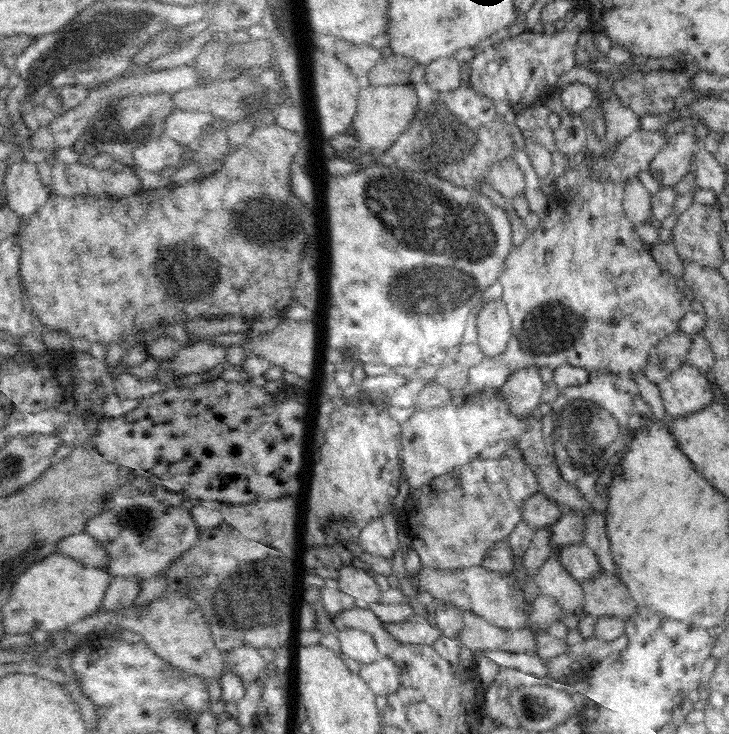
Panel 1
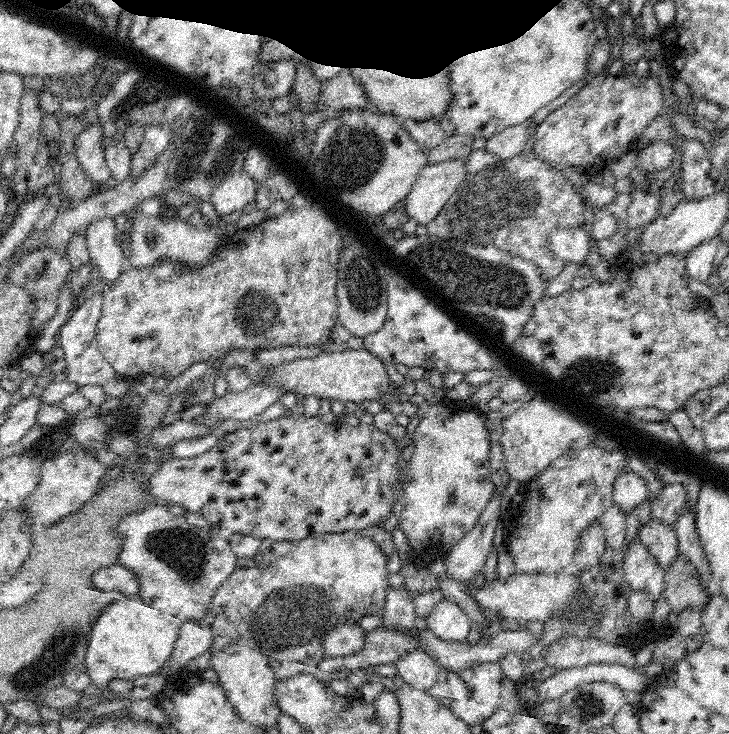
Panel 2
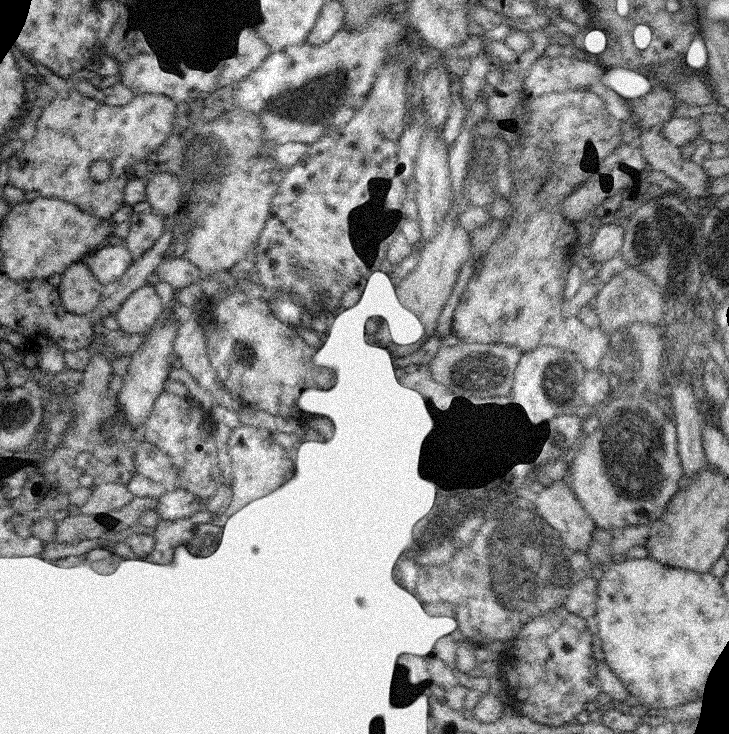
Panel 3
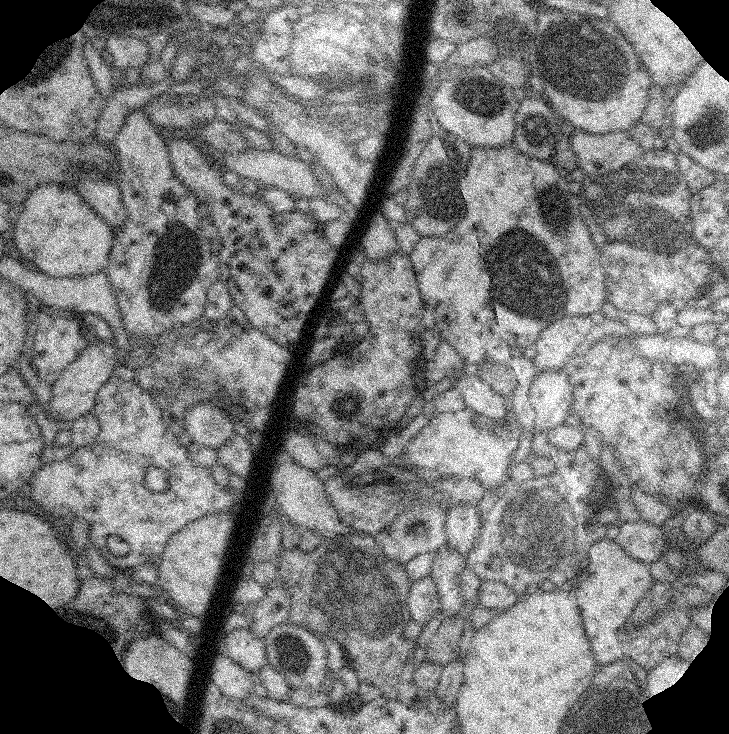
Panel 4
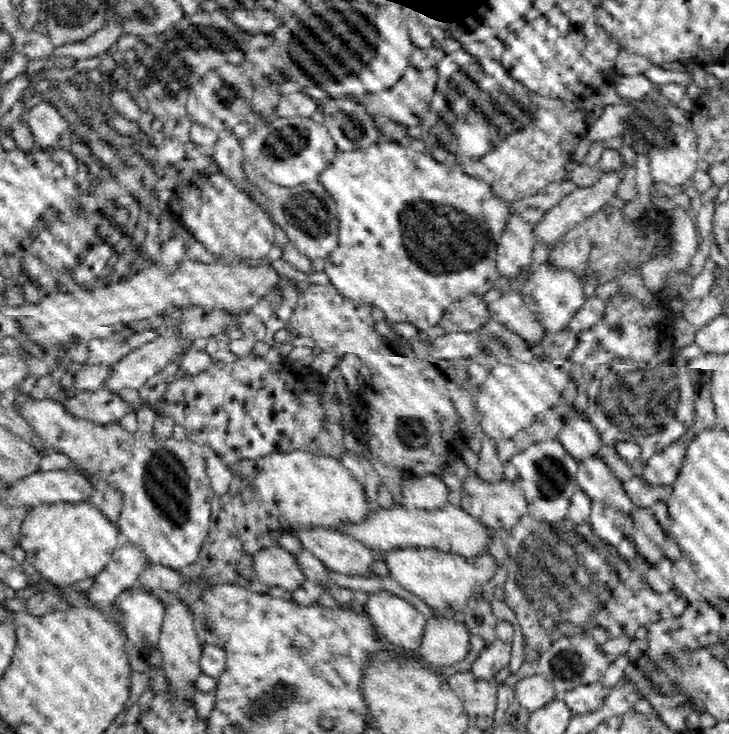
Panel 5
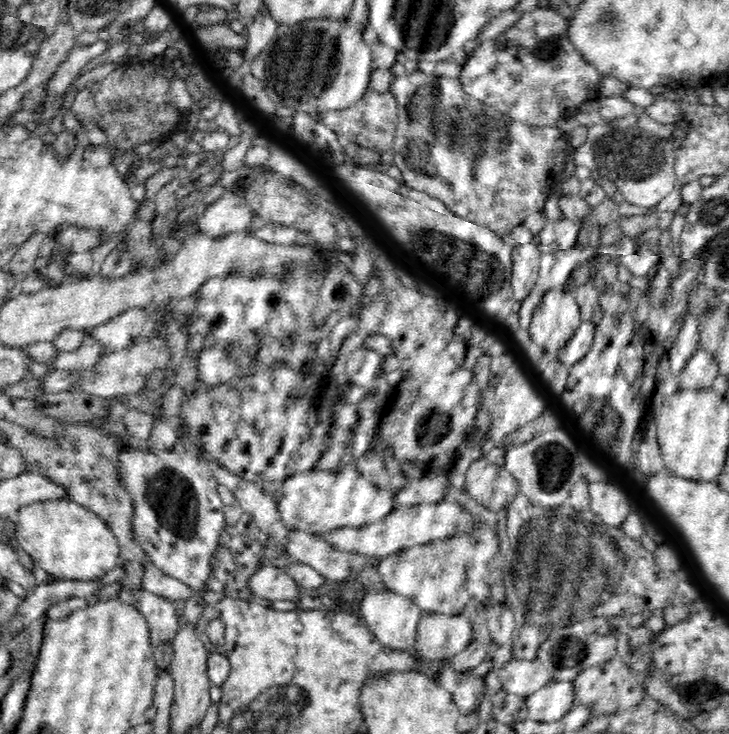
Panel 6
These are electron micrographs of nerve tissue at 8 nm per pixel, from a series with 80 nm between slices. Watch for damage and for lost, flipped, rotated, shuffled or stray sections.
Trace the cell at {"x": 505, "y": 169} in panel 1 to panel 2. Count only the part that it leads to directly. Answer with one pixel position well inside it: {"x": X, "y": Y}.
{"x": 572, "y": 246}

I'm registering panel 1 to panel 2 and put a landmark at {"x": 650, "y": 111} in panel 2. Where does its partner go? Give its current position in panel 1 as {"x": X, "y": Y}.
{"x": 564, "y": 61}

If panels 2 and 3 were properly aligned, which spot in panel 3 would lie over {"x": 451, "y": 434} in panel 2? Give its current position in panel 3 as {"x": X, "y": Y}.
{"x": 292, "y": 387}

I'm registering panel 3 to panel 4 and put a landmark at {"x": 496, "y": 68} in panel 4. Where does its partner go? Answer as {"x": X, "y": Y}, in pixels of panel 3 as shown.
{"x": 591, "y": 370}

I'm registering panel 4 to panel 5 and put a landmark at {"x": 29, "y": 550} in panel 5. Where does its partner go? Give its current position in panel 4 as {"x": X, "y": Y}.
{"x": 27, "y": 205}

